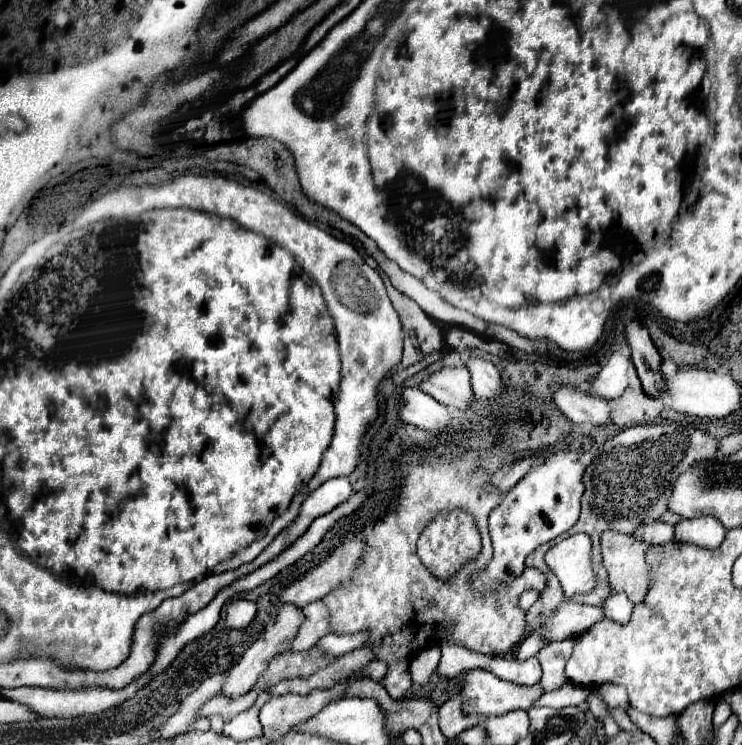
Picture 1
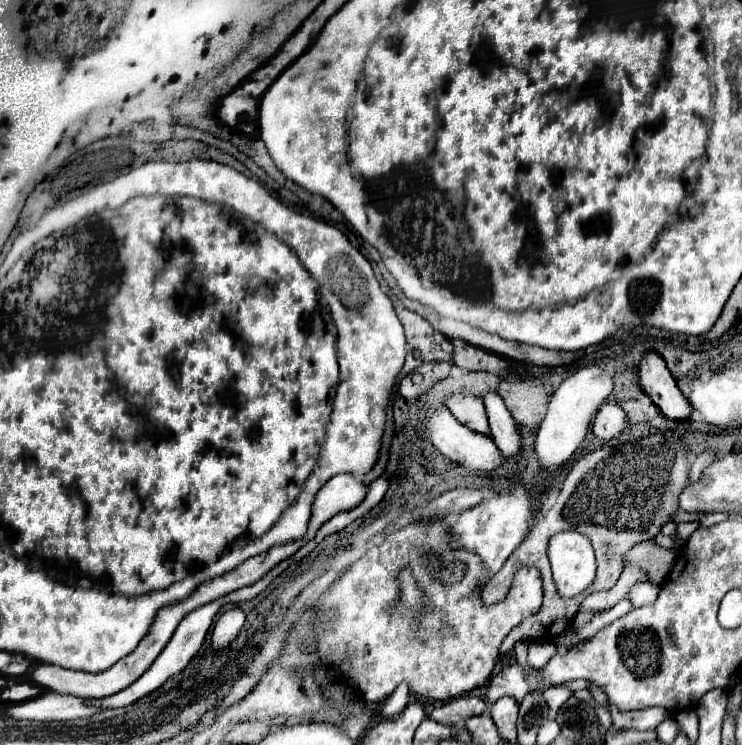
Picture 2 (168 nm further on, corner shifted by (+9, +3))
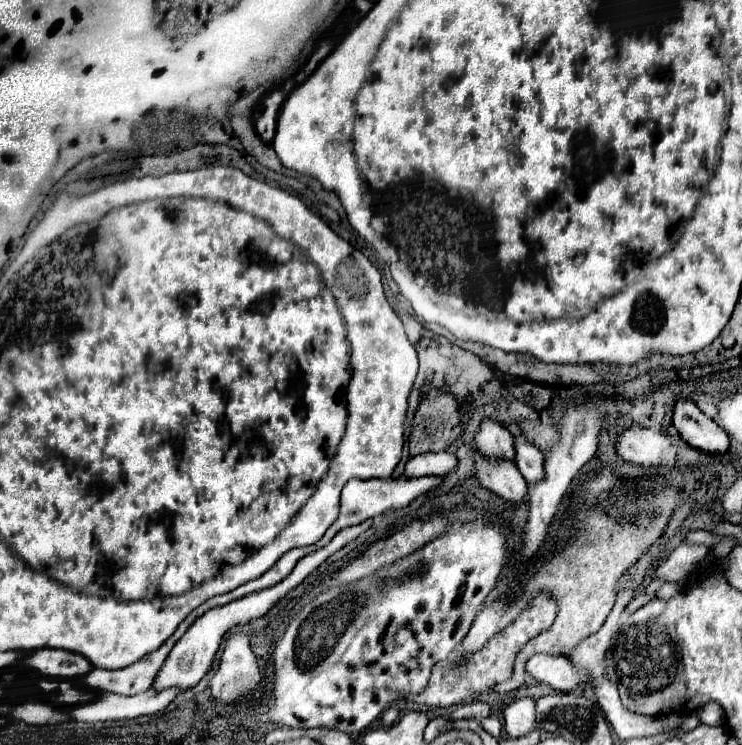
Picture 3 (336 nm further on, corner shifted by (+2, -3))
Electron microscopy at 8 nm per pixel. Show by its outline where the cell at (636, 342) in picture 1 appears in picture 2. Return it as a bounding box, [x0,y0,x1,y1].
[640,352,692,420]

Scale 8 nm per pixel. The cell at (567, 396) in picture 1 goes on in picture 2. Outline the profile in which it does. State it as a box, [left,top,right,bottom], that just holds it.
[592,402,630,442]

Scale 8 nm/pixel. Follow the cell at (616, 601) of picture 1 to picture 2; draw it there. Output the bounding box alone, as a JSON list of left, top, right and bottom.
[628,582,660,608]

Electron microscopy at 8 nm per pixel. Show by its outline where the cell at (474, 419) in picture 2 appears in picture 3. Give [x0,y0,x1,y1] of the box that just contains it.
[475,418,515,460]

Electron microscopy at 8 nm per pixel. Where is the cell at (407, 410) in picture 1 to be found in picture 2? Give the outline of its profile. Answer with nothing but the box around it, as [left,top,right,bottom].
[426,410,502,472]

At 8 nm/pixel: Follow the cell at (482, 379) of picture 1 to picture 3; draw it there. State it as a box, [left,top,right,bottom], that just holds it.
[515,436,543,484]

